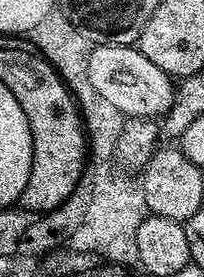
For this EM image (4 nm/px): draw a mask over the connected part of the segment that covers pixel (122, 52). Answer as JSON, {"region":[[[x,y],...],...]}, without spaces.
{"region":[[[126,44],[95,45],[89,58],[89,76],[95,89],[98,90],[111,105],[115,105],[115,109],[120,110],[125,118],[130,116],[163,118],[170,110],[170,106],[176,97],[173,77],[167,76],[162,70],[158,70],[158,66],[154,66],[154,62],[150,62],[150,58],[146,58],[146,54],[142,54],[139,47],[136,46]]]}

